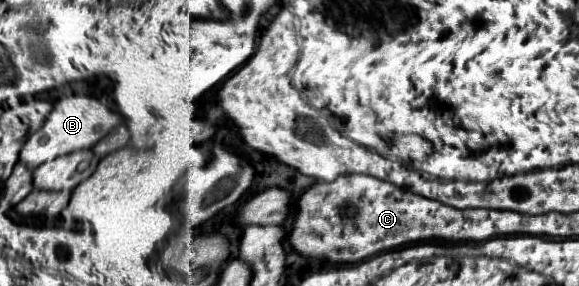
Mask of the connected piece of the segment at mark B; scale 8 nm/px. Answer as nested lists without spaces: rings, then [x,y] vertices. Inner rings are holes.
[[[78,94],[78,96],[68,96],[62,98],[54,104],[52,114],[46,118],[44,126],[28,138],[20,152],[20,160],[28,164],[30,168],[40,166],[42,162],[54,160],[58,156],[92,148],[100,138],[104,138],[112,128],[116,128],[122,122],[122,116],[118,112],[112,112],[106,104],[102,104],[100,98],[88,96],[88,94]]]

